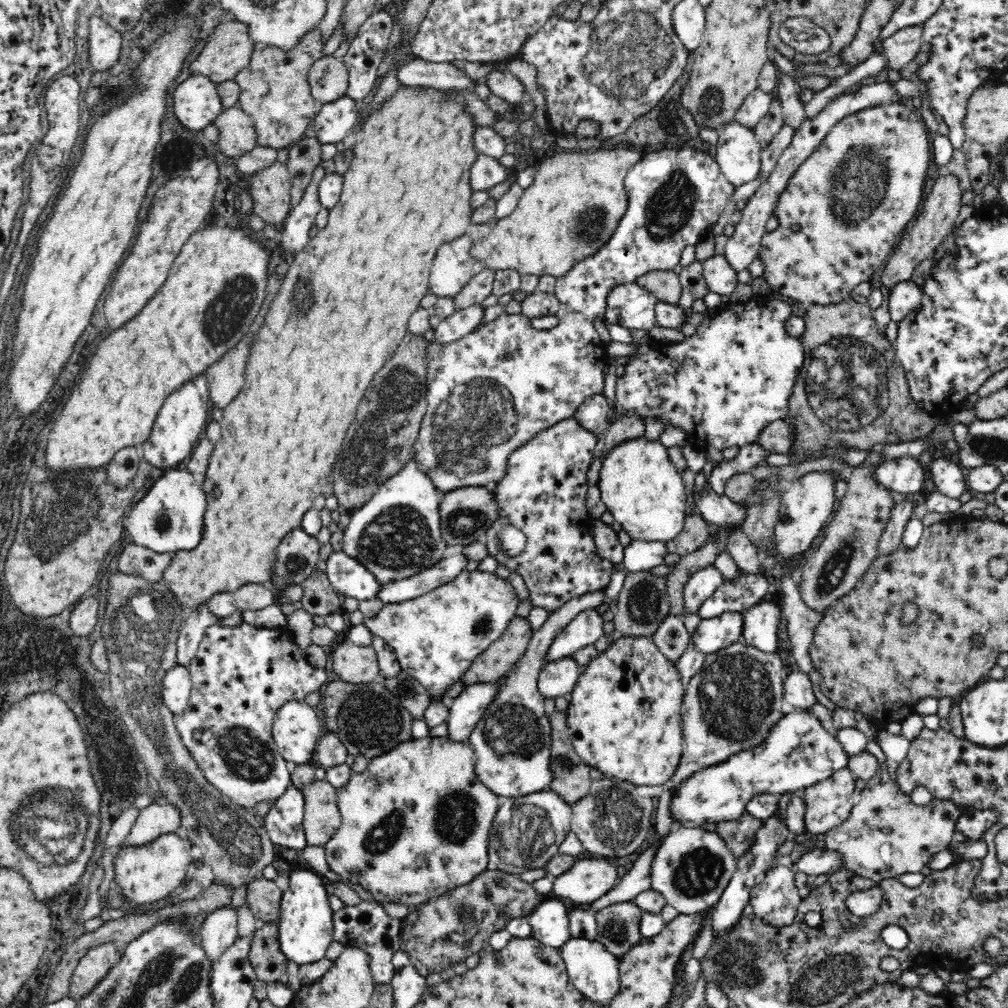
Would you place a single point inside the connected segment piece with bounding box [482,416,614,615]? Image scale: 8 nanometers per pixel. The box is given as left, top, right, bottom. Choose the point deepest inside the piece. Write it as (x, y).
(544, 491)

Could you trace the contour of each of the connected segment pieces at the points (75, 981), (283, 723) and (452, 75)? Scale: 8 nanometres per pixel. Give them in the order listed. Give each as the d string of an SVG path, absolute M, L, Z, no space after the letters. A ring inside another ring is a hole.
M107 943L92 948L74 970L70 981L70 997L78 1002L91 994L95 990L96 982L104 979L120 960L117 944Z
M303 701L286 702L273 720L272 734L278 751L287 761L296 764L313 761L316 744L324 733L319 708Z
M420 58L400 65L397 79L403 86L430 86L435 90L446 91L464 89L473 92L473 88L478 84L449 62L435 63Z

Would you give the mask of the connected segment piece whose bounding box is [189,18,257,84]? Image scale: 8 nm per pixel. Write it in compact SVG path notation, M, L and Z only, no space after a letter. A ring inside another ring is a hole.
M227 18L214 28L198 56L191 62L189 69L193 74L207 76L216 84L226 82L248 66L256 45L250 40L248 27L243 22Z

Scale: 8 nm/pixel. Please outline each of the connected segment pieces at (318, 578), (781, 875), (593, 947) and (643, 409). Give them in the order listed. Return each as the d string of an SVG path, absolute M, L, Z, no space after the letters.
M315 569L301 586L304 590L301 602L310 614L324 617L333 612L344 612L338 593L334 591L326 572Z
M784 862L770 867L750 891L753 914L775 928L791 926L802 898L794 883L795 869Z
M570 938L560 948L560 957L564 960L567 974L575 988L585 995L586 1000L597 1004L608 1004L619 993L619 958L611 954L597 941L586 938Z
M778 299L764 300L762 304L758 304L756 300L748 300L746 304L736 303L732 305L730 310L722 312L720 316L704 319L699 326L697 326L696 333L692 336L685 337L680 342L672 342L666 345L657 345L651 341L646 340L644 343L638 343L633 354L630 354L630 360L625 365L625 373L618 378L616 382L616 395L613 403L613 416L610 422L614 422L622 415L640 415L644 422L646 419L652 417L660 417L660 421L664 421L664 428L670 425L676 425L686 431L686 444L693 447L713 446L718 450L725 450L726 448L744 447L757 442L760 436L760 431L768 426L768 423L784 419L788 412L788 399L792 394L792 387L796 382L796 377L801 370L804 370L805 350L802 346L801 336L791 336L786 331L786 321L793 315L793 310L790 305Z

